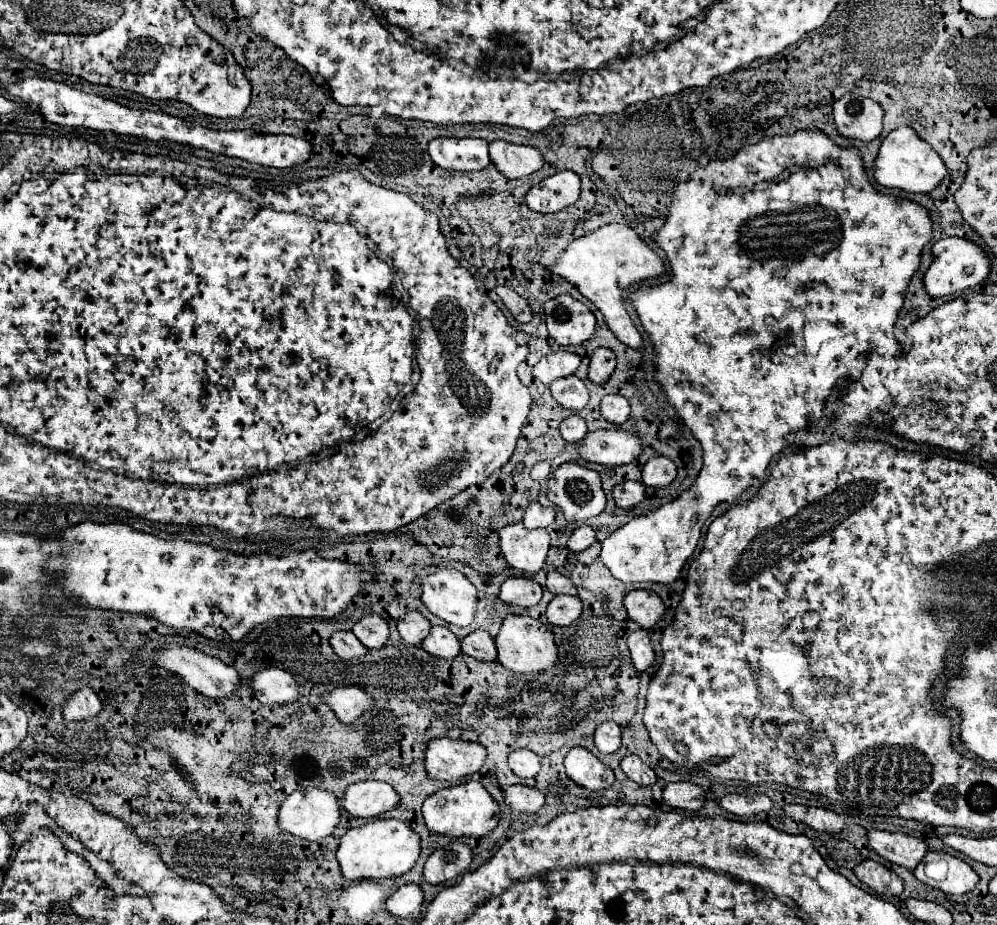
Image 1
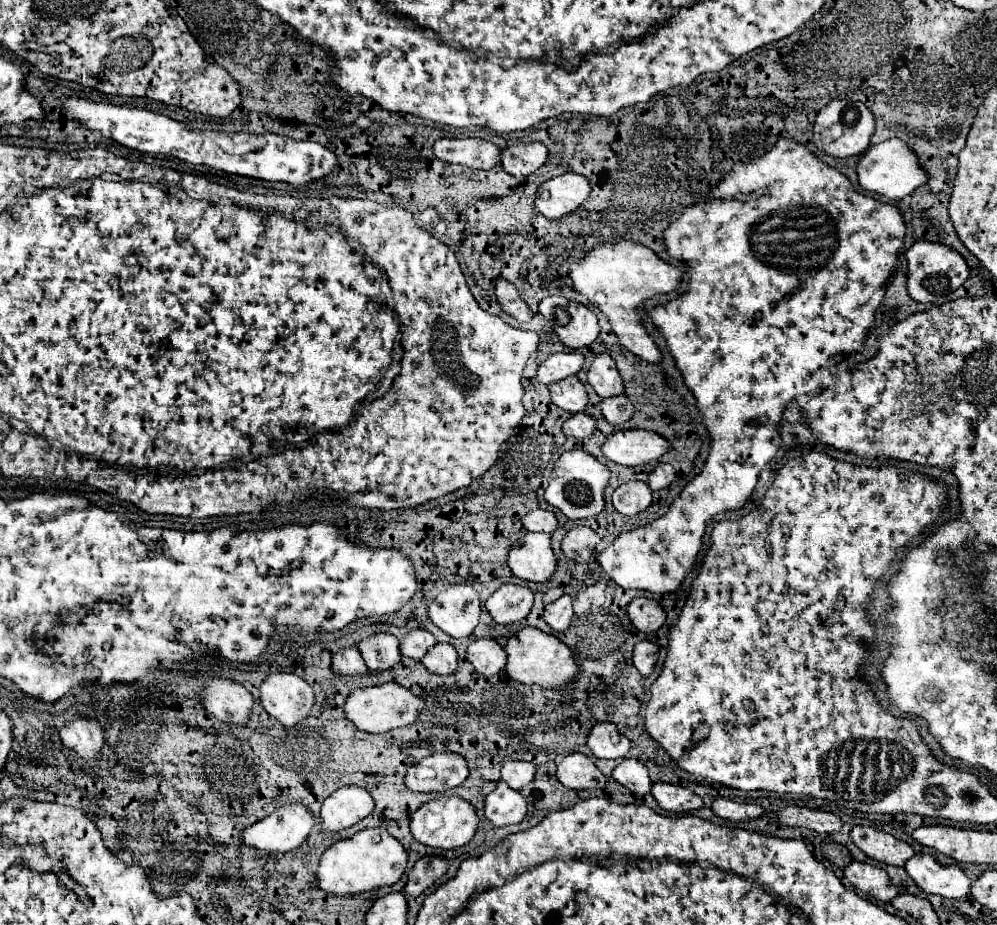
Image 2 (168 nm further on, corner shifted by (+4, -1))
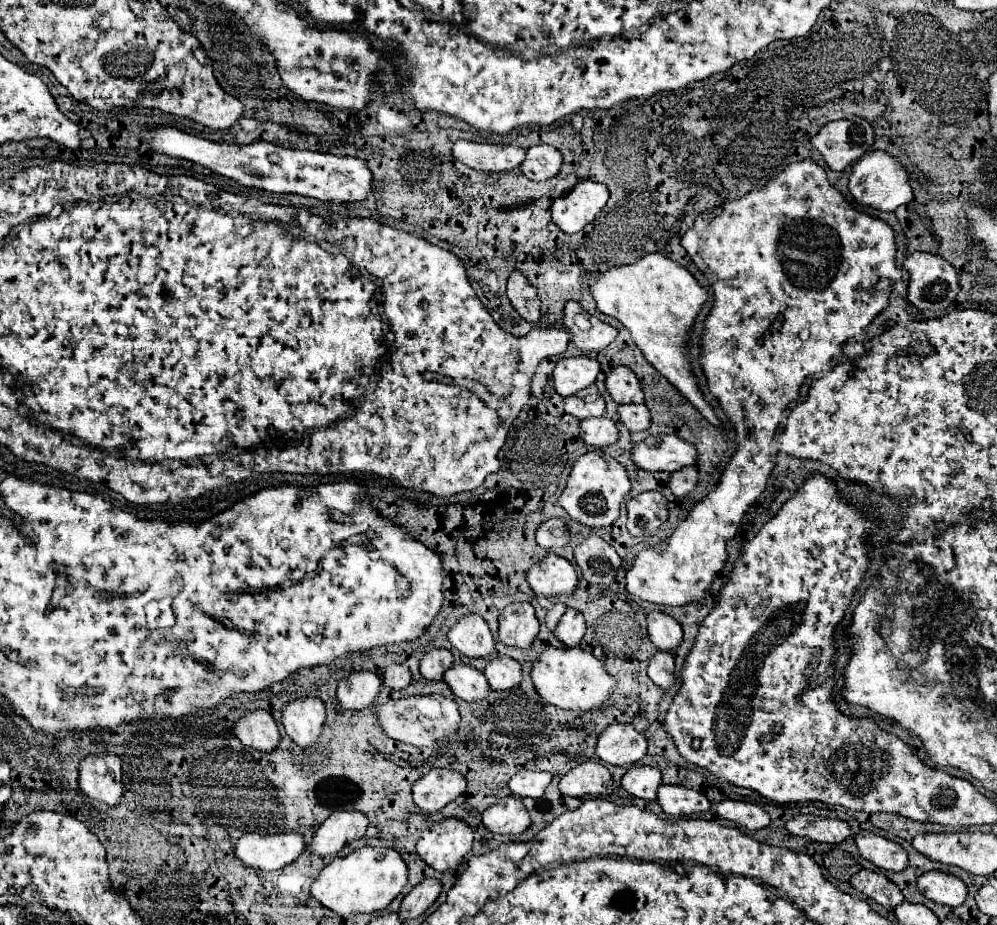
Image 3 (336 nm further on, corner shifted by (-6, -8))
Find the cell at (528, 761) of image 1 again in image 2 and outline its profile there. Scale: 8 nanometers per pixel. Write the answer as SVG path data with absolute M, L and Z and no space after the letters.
M510 760L510 762L504 762L502 766L502 780L514 790L520 790L526 784L530 784L534 780L534 774L536 774L536 766L532 762Z

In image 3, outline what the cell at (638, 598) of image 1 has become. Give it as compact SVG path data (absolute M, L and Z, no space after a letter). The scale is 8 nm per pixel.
M652 611L648 615L648 635L660 651L672 651L682 641L682 627L674 617Z

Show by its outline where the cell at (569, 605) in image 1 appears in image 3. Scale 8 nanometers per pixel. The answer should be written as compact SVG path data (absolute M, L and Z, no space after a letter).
M568 607L566 613L560 617L554 635L566 645L566 647L578 647L582 637L584 637L586 625L584 625L584 617L580 611Z

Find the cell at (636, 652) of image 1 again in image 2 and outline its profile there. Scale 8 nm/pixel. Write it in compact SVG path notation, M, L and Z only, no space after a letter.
M642 640L634 646L634 666L642 676L648 676L654 670L658 660L658 646L652 640Z

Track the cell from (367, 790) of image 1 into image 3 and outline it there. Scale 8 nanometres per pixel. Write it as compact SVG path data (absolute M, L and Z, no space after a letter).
M340 809L334 811L316 831L310 851L314 855L336 855L344 845L364 837L368 829L368 819L362 813L356 813L356 809Z

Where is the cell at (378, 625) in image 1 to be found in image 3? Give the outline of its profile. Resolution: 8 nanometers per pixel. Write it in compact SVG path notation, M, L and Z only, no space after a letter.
M390 663L388 667L384 667L382 673L382 683L392 687L392 689L404 689L408 683L412 681L410 669L402 663Z

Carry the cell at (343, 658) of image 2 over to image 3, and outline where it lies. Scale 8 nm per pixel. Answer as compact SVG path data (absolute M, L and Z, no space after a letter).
M352 671L338 683L338 703L346 709L364 709L370 707L378 693L382 681L374 671Z

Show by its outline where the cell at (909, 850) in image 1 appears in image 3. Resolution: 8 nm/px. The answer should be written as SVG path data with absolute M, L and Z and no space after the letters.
M860 831L856 835L856 845L860 849L860 855L880 869L902 871L908 865L908 853L902 845L890 839L878 837L870 831Z

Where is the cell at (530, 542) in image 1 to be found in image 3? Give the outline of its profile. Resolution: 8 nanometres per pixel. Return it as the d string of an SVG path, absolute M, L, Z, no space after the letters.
M548 553L542 561L528 569L528 583L536 595L568 595L576 587L576 571L564 557Z

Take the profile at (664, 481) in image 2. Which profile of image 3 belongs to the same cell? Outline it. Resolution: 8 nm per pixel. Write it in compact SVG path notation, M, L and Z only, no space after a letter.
M692 465L692 467L684 467L684 469L678 469L678 471L674 471L672 475L670 475L670 489L672 489L672 493L676 495L676 497L682 497L682 495L688 495L692 489L694 489L694 485L696 485L696 479L698 477L698 473L696 473L696 467Z

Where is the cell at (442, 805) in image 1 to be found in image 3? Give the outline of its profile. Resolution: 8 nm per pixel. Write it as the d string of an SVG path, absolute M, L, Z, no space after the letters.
M448 817L440 823L434 823L422 833L416 851L434 869L454 871L462 863L464 855L472 851L472 843L474 831L470 829L470 825L456 817Z

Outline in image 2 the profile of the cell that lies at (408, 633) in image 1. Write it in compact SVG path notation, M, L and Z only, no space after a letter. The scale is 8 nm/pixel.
M414 630L400 642L400 652L412 660L422 660L424 654L436 644L436 638L428 630Z

